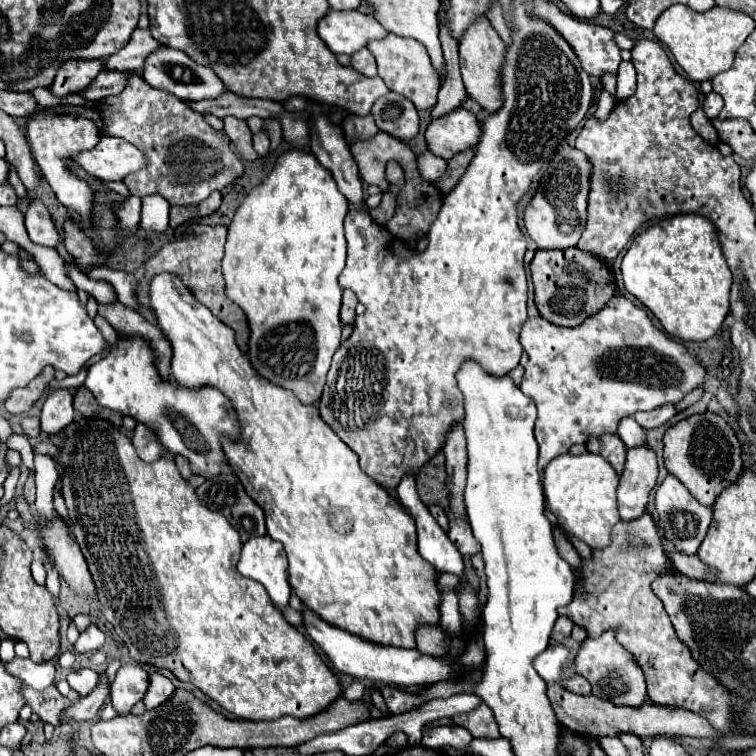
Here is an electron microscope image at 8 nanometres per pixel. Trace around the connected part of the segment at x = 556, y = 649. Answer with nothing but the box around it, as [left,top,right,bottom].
[534,644,568,682]

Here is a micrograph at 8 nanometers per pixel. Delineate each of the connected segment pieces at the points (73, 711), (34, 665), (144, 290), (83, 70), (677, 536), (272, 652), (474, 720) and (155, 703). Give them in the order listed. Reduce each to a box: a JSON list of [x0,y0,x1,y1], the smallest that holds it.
[[62,672,110,720],[4,658,56,690],[136,224,250,354],[50,60,104,96],[656,474,712,554],[58,418,342,722],[452,704,500,738],[144,674,174,710]]

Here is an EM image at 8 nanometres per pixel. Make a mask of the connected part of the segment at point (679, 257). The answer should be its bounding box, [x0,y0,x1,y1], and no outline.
[622,214,732,342]

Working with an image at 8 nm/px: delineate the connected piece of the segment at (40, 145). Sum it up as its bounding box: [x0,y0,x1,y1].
[26,114,100,224]

